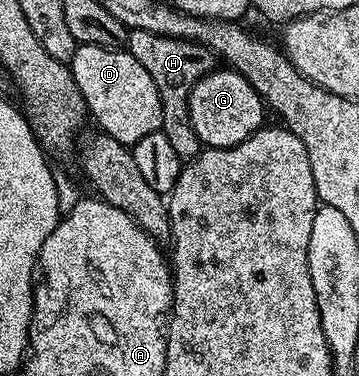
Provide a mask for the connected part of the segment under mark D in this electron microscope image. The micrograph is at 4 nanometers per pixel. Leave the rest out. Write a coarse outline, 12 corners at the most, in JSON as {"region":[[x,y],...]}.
{"region":[[77,45],[70,69],[101,131],[131,148],[162,127],[127,49]]}

